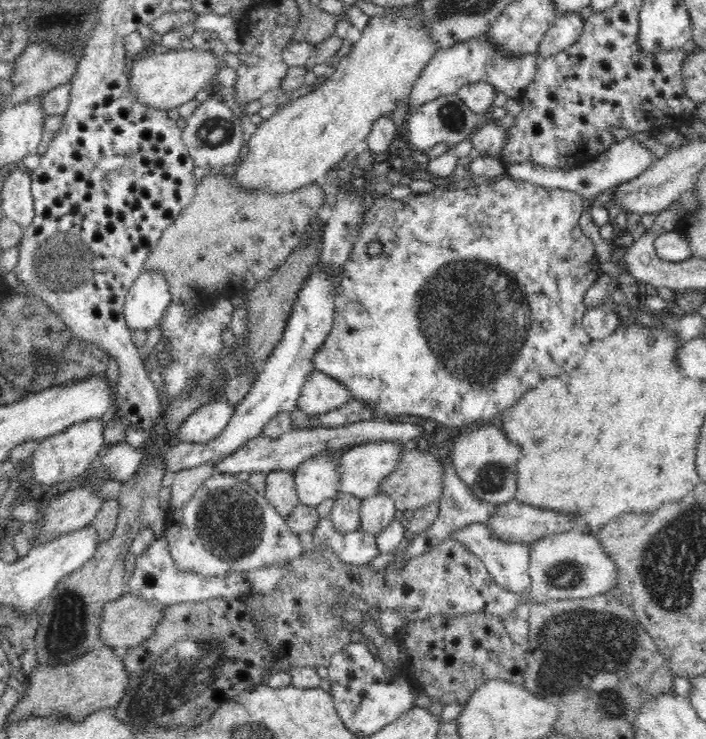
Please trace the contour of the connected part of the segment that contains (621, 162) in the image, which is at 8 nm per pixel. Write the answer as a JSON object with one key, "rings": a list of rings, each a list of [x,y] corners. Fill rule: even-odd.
{"rings":[[[627,137],[612,143],[606,153],[601,153],[600,156],[596,156],[583,165],[570,169],[548,168],[528,162],[522,164],[506,163],[504,165],[506,174],[514,179],[531,182],[538,186],[544,186],[544,188],[572,191],[591,201],[591,199],[598,197],[600,192],[612,190],[612,188],[640,176],[652,164],[653,159],[652,153],[641,146],[639,141],[636,141],[634,137]]]}

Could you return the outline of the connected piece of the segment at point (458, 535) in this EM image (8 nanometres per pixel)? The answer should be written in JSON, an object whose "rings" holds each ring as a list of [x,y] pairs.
{"rings":[[[468,523],[468,526],[460,527],[452,534],[452,539],[458,541],[472,554],[475,554],[488,569],[491,577],[500,585],[500,588],[510,592],[528,593],[531,588],[531,576],[529,575],[529,554],[530,545],[518,543],[506,543],[492,537],[491,530],[485,524]]]}

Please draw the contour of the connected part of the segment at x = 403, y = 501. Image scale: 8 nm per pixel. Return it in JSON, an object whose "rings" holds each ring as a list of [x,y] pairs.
{"rings":[[[422,445],[414,450],[402,452],[396,470],[379,484],[379,492],[387,494],[398,510],[418,510],[430,503],[438,503],[443,493],[444,464],[430,454]]]}

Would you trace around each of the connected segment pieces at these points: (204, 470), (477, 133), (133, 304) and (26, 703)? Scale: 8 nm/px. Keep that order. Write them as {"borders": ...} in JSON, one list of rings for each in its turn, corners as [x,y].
{"borders":[[[[202,464],[194,469],[185,469],[175,474],[175,480],[172,484],[170,502],[164,508],[166,514],[175,511],[184,503],[187,503],[193,496],[198,487],[213,476],[216,467],[213,464]]],[[[489,118],[480,129],[475,129],[468,140],[473,145],[473,151],[482,156],[498,157],[505,140],[508,128],[502,127],[496,119]]],[[[142,270],[125,296],[123,313],[131,330],[152,330],[172,302],[171,292],[159,270]]],[[[107,644],[92,648],[73,661],[59,665],[38,666],[29,674],[24,696],[13,708],[8,721],[22,722],[28,716],[65,716],[69,720],[84,720],[102,708],[115,709],[130,684],[128,671],[114,649]]]]}

